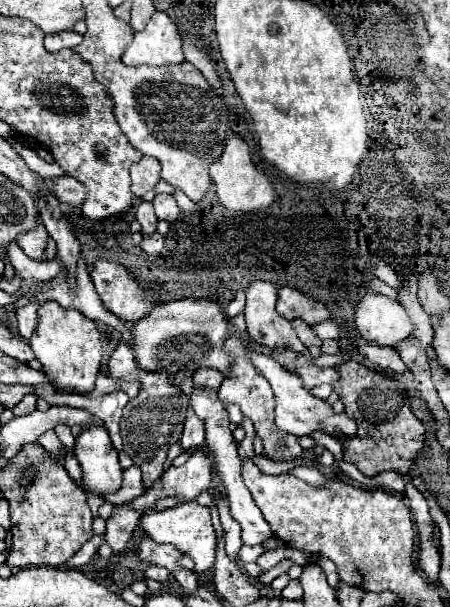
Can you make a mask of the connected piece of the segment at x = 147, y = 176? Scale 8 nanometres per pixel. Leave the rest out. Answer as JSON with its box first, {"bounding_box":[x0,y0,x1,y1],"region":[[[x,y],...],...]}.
{"bounding_box":[130,156,160,198],"region":[[[142,156],[142,160],[138,160],[130,168],[130,176],[132,176],[132,194],[142,198],[142,194],[152,190],[154,184],[158,182],[158,178],[160,178],[160,164],[154,158]]]}

